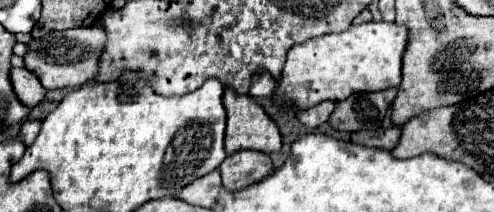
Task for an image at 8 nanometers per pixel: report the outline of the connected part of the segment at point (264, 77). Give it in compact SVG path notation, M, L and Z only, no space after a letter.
M257 71L251 77L249 95L253 95L253 97L271 97L275 93L275 87L277 87L277 83L275 83L275 79L269 73Z

